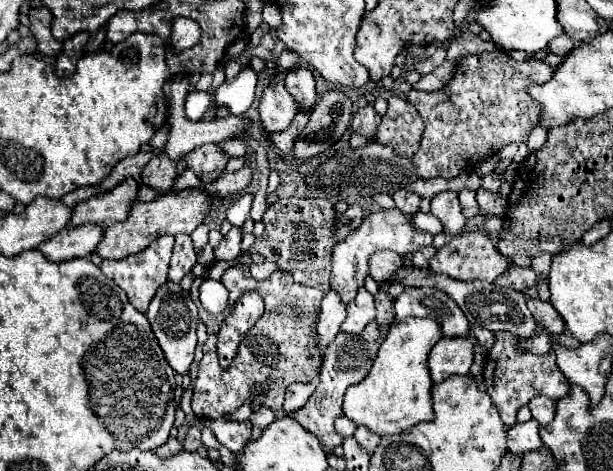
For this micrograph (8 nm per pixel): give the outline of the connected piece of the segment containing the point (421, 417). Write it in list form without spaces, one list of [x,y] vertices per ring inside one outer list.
[[[410,317],[408,321],[394,323],[364,381],[348,387],[344,395],[344,415],[376,435],[396,435],[420,421],[432,421],[432,379],[426,359],[440,337],[440,327],[430,319]]]

